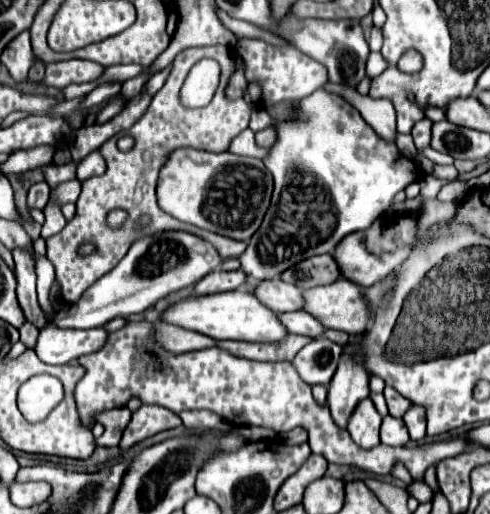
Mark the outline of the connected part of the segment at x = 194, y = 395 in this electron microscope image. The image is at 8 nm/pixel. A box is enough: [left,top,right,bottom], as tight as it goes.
[76,320,472,480]

